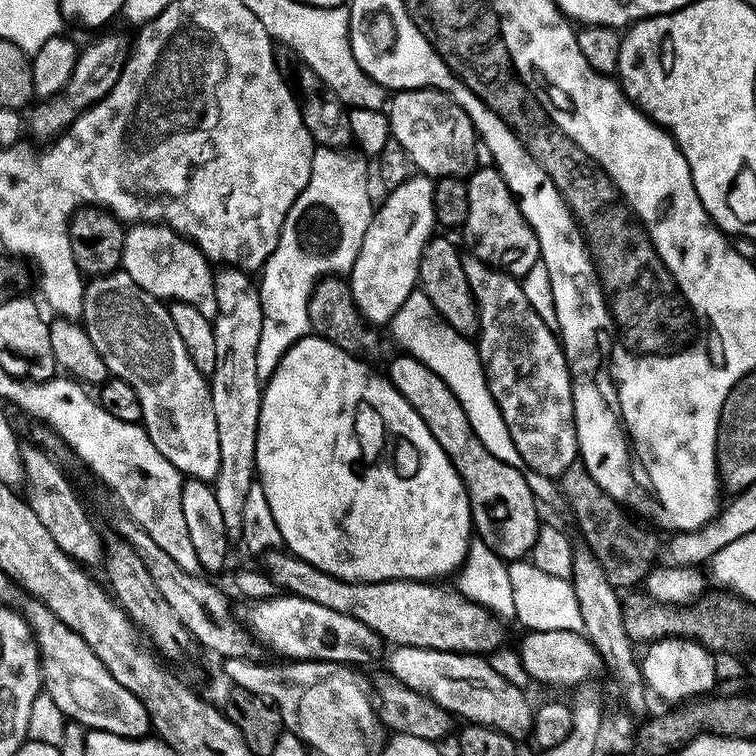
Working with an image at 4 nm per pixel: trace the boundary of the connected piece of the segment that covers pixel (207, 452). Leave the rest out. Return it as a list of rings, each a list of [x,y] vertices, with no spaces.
[[[122,270],[108,276],[89,279],[84,286],[84,314],[82,327],[90,342],[105,360],[109,373],[115,379],[125,380],[142,402],[142,427],[158,450],[185,477],[194,480],[215,481],[218,474],[218,426],[214,422],[214,402],[209,381],[190,362],[186,346],[178,334],[167,307],[156,297],[146,294],[130,274]]]

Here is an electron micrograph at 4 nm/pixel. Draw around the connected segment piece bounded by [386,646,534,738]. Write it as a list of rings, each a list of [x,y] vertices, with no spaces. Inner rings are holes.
[[[399,646],[391,651],[386,656],[391,676],[410,690],[428,696],[453,717],[461,716],[468,724],[481,724],[513,738],[531,733],[534,704],[524,697],[523,690],[514,681],[507,680],[494,665],[487,664],[483,655]]]

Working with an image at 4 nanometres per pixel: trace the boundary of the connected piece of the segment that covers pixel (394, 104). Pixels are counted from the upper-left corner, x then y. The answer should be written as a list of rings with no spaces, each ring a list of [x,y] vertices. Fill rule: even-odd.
[[[405,88],[387,101],[386,115],[391,139],[406,150],[413,165],[423,175],[467,177],[477,167],[478,137],[472,120],[445,92],[437,88]]]

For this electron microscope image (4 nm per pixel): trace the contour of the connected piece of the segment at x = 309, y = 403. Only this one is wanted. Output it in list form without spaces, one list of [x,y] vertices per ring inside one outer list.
[[[305,334],[296,340],[280,356],[278,366],[272,377],[263,385],[260,393],[260,413],[258,414],[258,442],[256,443],[256,480],[266,490],[266,502],[270,505],[270,514],[278,522],[278,534],[284,539],[283,547],[289,553],[346,582],[373,584],[383,580],[416,580],[436,582],[439,576],[451,577],[459,573],[464,560],[468,557],[468,547],[474,543],[472,511],[468,501],[468,491],[460,475],[454,470],[450,458],[434,442],[434,434],[426,430],[426,422],[402,398],[389,380],[383,375],[371,372],[359,356],[351,356],[346,350],[334,346],[326,338],[315,334]]]

